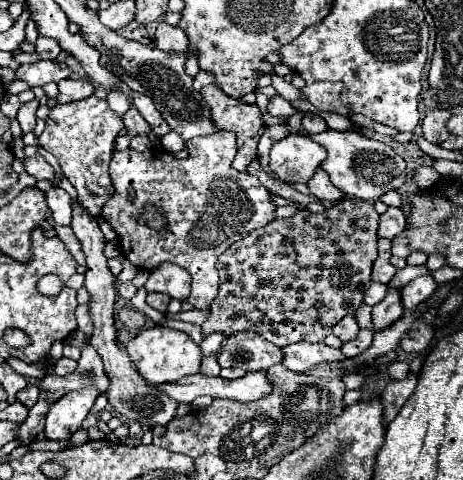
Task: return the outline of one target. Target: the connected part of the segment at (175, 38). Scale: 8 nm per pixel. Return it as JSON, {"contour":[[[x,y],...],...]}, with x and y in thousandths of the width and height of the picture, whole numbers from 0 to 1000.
{"contour":[[[354,44],[341,48],[337,69],[333,69],[333,90],[341,102],[359,110],[376,106],[406,106],[406,77],[384,52],[363,52]]]}

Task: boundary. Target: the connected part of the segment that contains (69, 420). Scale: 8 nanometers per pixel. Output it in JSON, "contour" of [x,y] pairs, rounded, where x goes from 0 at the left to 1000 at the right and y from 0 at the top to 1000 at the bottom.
{"contour":[[[203,802],[151,815],[117,844],[108,844],[99,865],[99,910],[104,915],[151,915],[160,898],[173,894],[190,856],[199,852],[207,827],[216,823]]]}

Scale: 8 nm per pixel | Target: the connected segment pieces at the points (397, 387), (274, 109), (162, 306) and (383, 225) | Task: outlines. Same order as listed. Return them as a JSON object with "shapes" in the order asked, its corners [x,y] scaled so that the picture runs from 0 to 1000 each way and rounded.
{"shapes":[[[[886,777],[881,790],[873,794],[851,794],[842,798],[829,819],[825,819],[825,848],[829,848],[829,890],[838,890],[838,881],[864,860],[868,844],[877,840],[877,831],[894,819],[898,810],[898,785]]],[[[596,198],[579,215],[579,235],[583,240],[600,240],[600,244],[631,244],[639,235],[639,227],[626,219],[626,210],[618,210],[613,202]]],[[[320,610],[315,627],[320,627],[324,640],[333,640],[337,648],[346,648],[350,656],[363,652],[363,627],[367,627],[367,619],[359,619],[354,610]]],[[[838,431],[838,440],[821,448],[816,494],[847,498],[847,494],[855,494],[860,485],[868,485],[873,473],[877,473],[877,448],[868,444],[868,435],[860,435],[860,431]]]]}

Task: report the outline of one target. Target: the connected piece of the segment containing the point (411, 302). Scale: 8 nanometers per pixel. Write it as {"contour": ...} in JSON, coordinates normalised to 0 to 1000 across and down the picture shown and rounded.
{"contour":[[[911,573],[898,577],[894,585],[886,585],[877,598],[868,598],[864,619],[868,619],[868,640],[873,644],[894,644],[907,631],[916,631],[920,623],[933,619],[933,610],[942,606],[942,585],[933,581],[933,573]]]}

